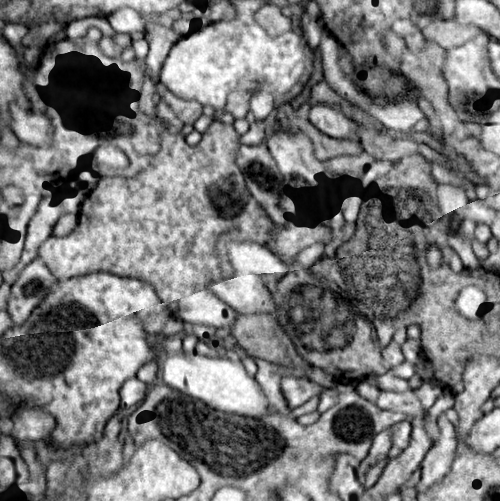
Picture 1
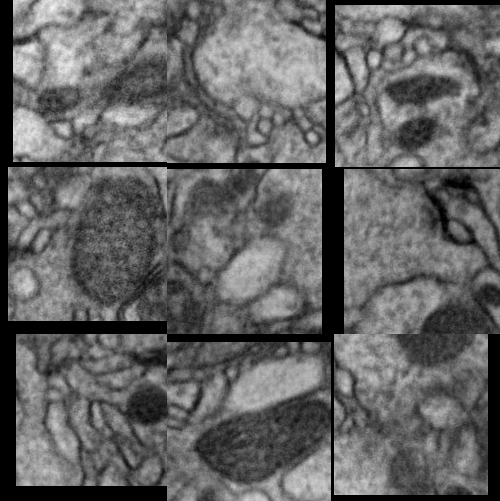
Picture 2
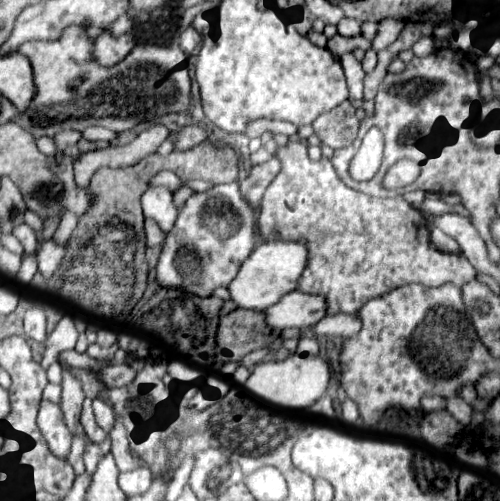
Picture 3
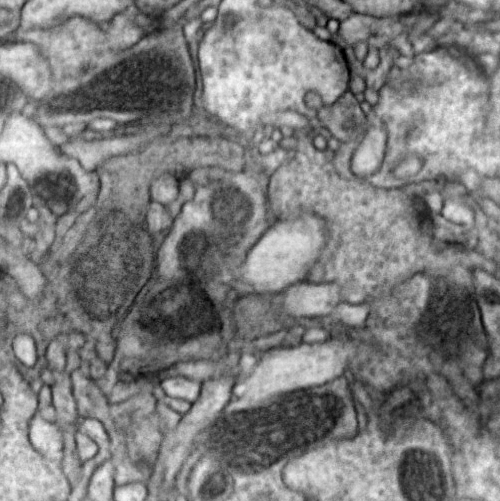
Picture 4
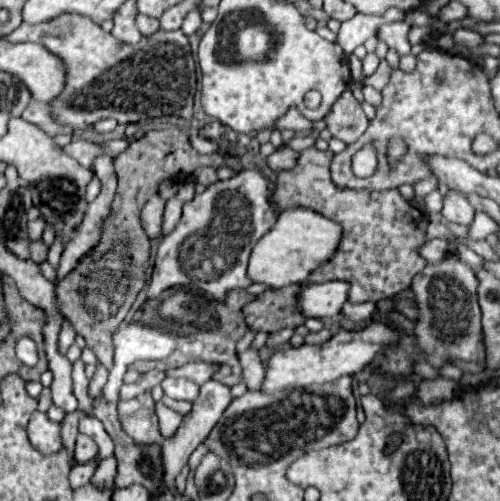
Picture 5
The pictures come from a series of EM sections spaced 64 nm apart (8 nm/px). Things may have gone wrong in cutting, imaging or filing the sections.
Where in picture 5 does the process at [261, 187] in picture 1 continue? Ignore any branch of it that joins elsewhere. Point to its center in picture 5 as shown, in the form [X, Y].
[284, 159]

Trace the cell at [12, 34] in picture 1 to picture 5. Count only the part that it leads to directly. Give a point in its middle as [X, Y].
[474, 41]

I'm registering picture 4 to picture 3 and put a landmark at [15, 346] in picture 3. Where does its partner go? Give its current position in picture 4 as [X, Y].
[5, 369]

